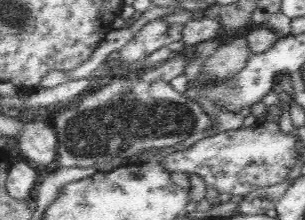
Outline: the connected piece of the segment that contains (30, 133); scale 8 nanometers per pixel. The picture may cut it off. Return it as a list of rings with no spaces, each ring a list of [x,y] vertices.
[[[31,121],[17,135],[23,158],[34,166],[53,168],[58,157],[58,142],[53,123]]]

